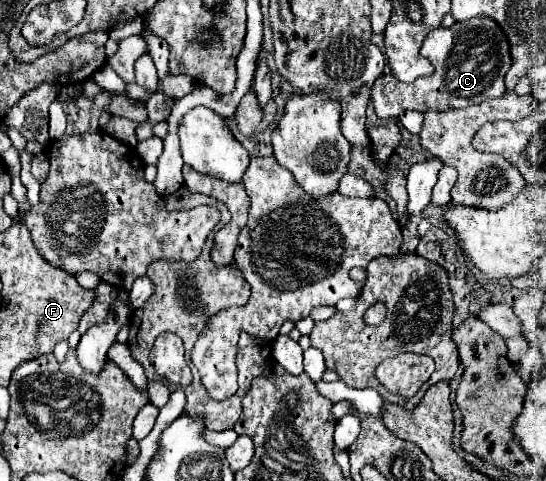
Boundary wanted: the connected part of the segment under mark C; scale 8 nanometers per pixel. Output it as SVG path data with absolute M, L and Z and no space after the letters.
M487 16L455 22L451 28L431 30L423 40L421 54L433 64L431 76L421 76L413 84L401 84L391 73L375 80L371 100L379 118L397 118L407 110L445 112L447 108L467 108L471 104L481 104L487 98L499 98L505 94L503 78L511 66L509 40L501 32L499 24Z

